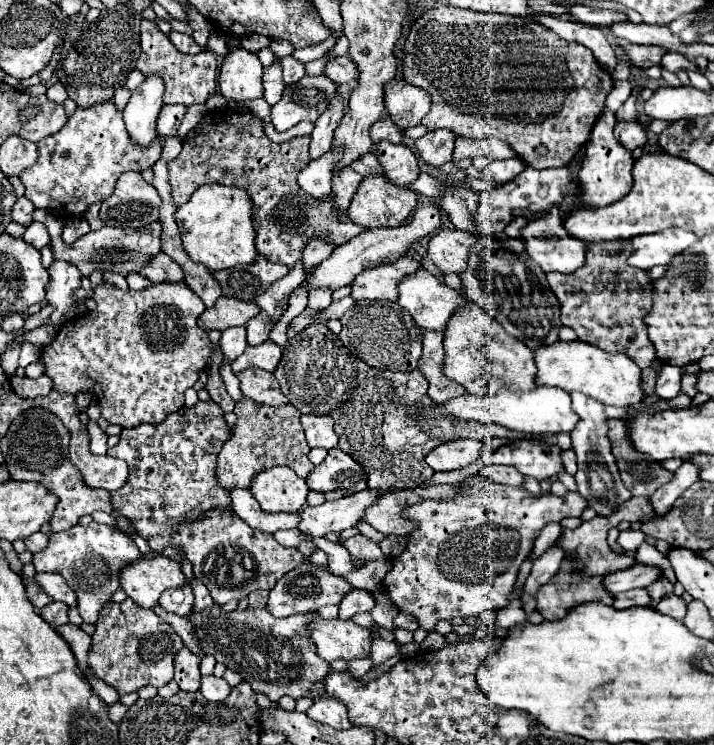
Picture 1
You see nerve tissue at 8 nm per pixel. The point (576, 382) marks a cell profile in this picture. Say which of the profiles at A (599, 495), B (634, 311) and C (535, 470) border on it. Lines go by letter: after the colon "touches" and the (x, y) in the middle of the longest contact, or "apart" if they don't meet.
A: touches (588, 396)
B: touches (611, 351)
C: apart

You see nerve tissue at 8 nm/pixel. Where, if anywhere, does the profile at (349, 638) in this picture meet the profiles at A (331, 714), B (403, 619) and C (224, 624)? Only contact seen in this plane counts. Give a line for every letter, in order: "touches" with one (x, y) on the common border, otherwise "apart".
A: apart
B: apart
C: touches (314, 643)

